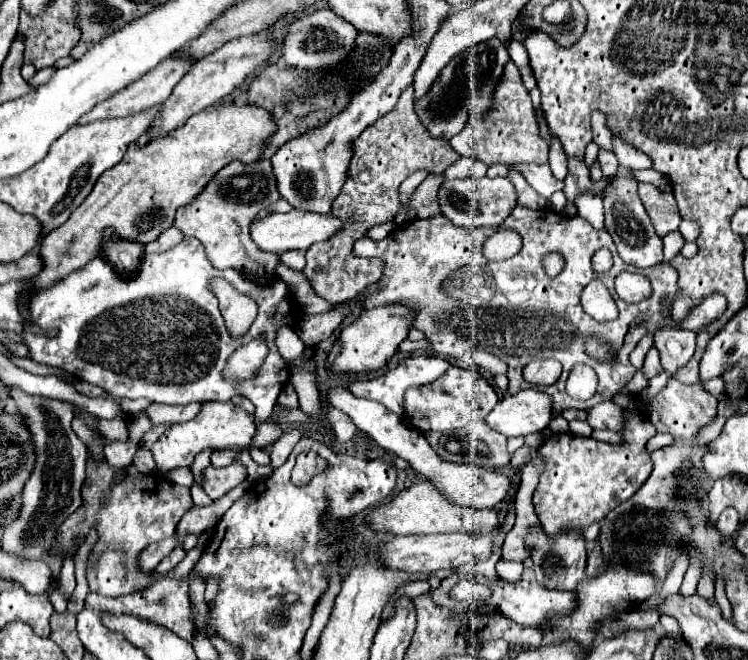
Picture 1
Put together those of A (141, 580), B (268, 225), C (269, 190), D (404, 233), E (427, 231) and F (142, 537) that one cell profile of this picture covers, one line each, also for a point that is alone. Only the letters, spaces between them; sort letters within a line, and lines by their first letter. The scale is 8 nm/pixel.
A F
B
C
D E

